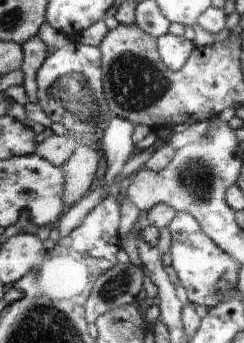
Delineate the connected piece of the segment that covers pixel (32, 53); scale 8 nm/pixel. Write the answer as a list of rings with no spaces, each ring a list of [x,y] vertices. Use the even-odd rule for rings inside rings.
[[[39,33],[35,38],[32,38],[31,41],[24,44],[25,48],[25,81],[23,85],[26,88],[28,98],[30,102],[35,102],[35,104],[41,104],[41,99],[39,98],[39,83],[38,83],[38,74],[49,55],[53,52],[49,44],[43,40],[43,36]]]

